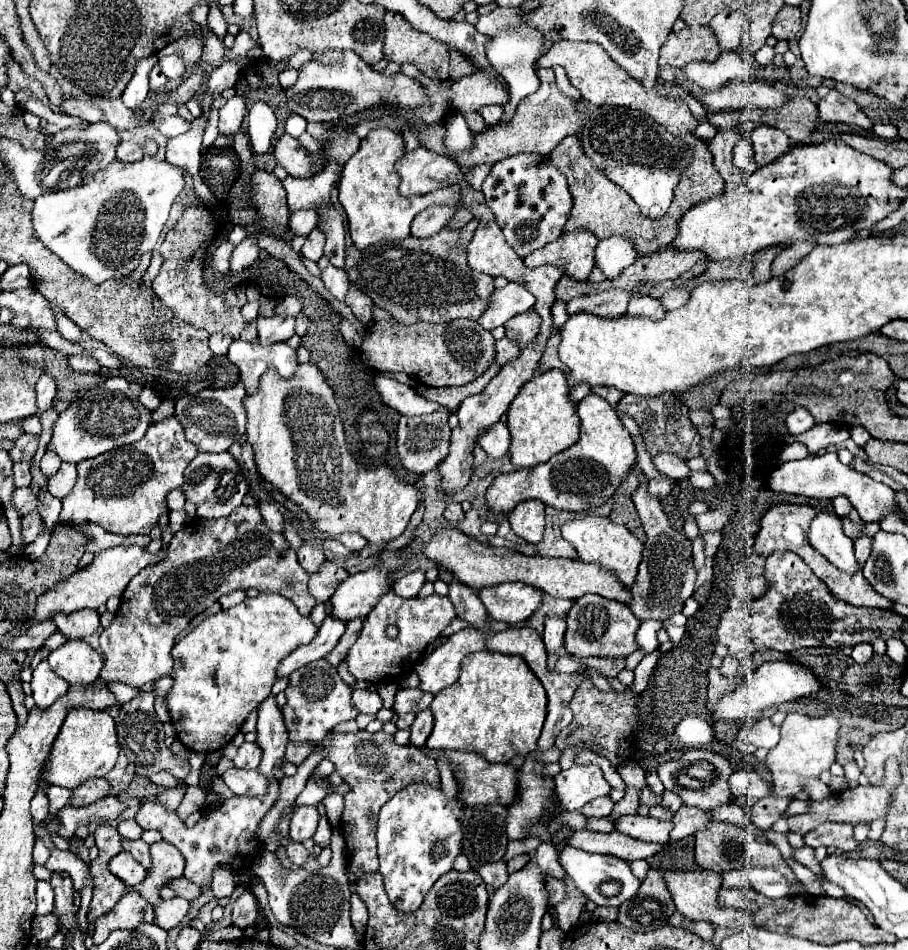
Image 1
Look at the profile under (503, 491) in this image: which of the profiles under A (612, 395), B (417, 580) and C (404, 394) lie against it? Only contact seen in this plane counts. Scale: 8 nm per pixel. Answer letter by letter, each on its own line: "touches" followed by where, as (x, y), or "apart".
A: touches (604, 399)
B: apart
C: apart

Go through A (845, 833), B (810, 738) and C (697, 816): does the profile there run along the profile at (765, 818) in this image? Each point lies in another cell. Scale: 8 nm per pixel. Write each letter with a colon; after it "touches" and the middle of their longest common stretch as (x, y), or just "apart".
A: apart
B: touches (780, 795)
C: apart

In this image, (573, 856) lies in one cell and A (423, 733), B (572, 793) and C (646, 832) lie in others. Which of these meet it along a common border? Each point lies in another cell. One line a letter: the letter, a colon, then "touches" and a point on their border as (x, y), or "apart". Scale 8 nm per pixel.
A: apart
B: apart
C: apart

